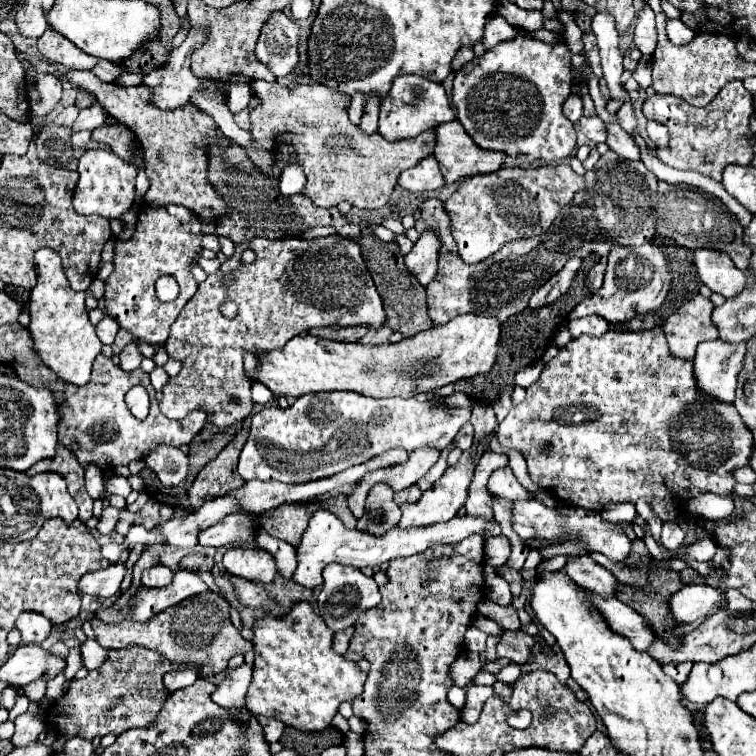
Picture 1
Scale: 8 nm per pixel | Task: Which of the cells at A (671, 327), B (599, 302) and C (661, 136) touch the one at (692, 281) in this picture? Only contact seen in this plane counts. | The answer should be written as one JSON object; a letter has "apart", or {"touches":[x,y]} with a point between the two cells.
{"A":{"touches":[690,298]},"B":{"touches":[668,271]},"C":"apart"}

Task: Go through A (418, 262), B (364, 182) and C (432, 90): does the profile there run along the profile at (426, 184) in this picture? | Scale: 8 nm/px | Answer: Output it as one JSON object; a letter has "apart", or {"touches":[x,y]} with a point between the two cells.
{"A":"apart","B":{"touches":[412,166]},"C":"apart"}

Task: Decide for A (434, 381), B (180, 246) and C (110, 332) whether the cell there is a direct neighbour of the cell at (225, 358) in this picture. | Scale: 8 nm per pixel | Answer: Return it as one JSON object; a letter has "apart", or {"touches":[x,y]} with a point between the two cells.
{"A":{"touches":[277,348]},"B":{"touches":[179,313]},"C":"apart"}

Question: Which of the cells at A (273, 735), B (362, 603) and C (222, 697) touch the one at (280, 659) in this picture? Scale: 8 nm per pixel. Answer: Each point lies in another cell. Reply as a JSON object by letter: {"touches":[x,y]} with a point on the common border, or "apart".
{"A":{"touches":[273,717]},"B":{"touches":[324,621]},"C":{"touches":[248,686]}}

